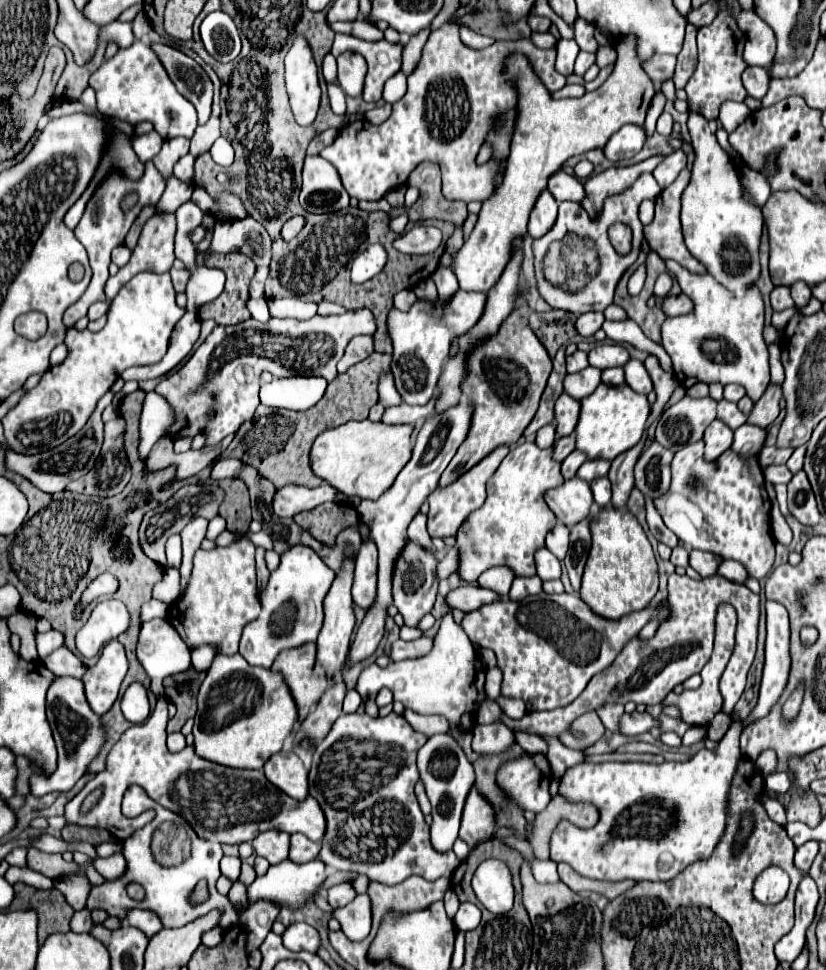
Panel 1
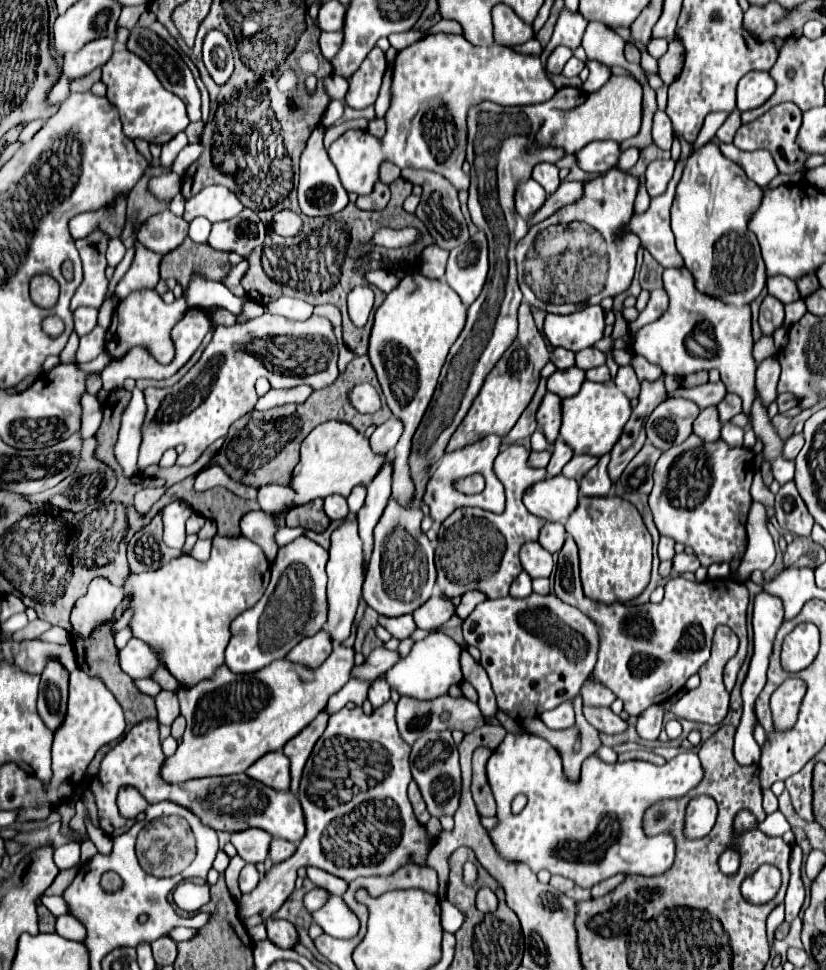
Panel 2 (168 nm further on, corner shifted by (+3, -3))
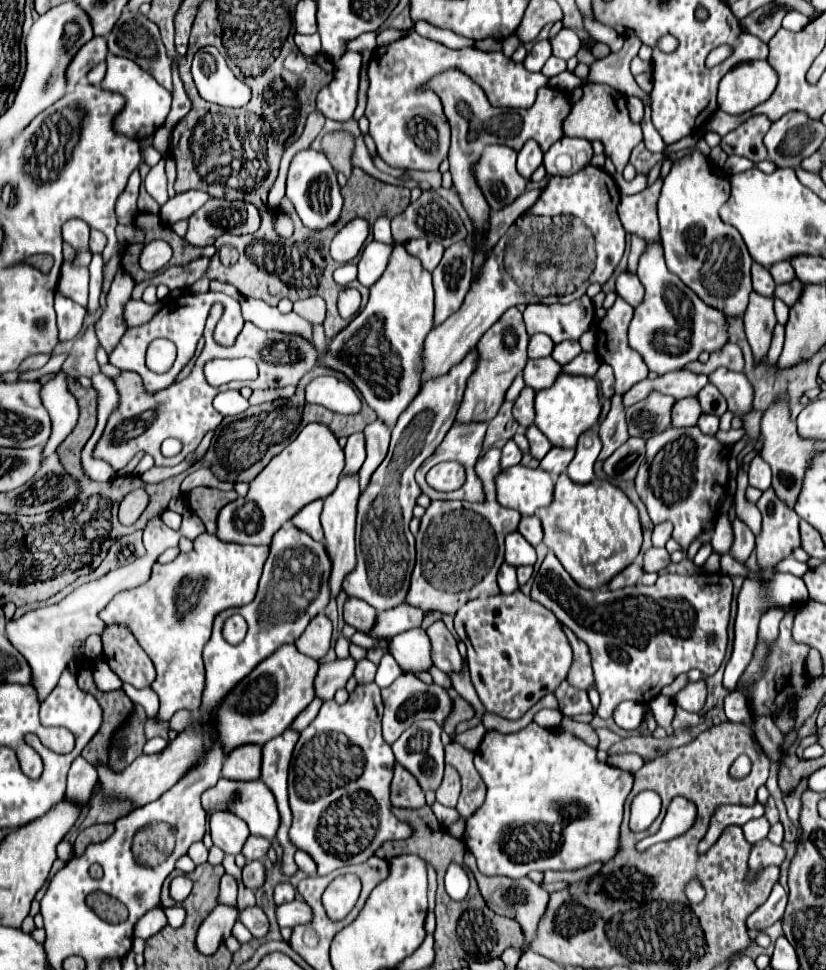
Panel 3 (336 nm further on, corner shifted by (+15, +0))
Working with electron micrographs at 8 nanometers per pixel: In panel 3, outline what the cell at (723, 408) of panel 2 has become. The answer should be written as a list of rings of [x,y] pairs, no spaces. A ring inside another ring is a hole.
[[[710,383],[704,389],[700,389],[700,393],[696,397],[698,397],[700,407],[702,407],[704,413],[712,413],[712,415],[718,415],[720,417],[726,411],[726,399]]]

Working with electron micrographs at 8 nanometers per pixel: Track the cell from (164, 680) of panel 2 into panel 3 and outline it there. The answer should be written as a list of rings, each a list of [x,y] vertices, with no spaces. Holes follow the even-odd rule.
[[[108,623],[100,639],[104,661],[124,683],[142,689],[154,681],[154,665],[126,625]]]

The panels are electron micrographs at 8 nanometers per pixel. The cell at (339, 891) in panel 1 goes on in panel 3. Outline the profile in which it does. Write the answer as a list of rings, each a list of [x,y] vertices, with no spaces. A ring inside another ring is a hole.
[[[278,883],[274,887],[274,903],[280,905],[280,903],[286,903],[286,901],[292,901],[296,895],[296,889],[290,885],[290,883]]]

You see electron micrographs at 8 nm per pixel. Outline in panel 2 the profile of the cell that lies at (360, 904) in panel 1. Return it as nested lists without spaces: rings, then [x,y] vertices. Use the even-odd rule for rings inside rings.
[[[332,896],[318,912],[312,912],[312,918],[316,924],[322,926],[322,930],[334,938],[350,940],[360,930],[358,916],[344,904],[340,896]]]

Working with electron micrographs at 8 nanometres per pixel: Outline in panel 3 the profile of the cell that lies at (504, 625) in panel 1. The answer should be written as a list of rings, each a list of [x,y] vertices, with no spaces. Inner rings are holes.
[[[522,591],[468,601],[454,617],[454,629],[468,647],[472,685],[486,707],[506,719],[520,719],[536,701],[552,693],[572,663],[572,649],[560,621]]]

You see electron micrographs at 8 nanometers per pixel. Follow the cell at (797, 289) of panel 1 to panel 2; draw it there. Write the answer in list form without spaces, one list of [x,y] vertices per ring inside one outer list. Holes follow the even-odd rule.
[[[774,276],[774,278],[768,278],[766,282],[768,286],[768,292],[778,298],[782,304],[788,304],[788,302],[794,302],[800,298],[800,292],[796,288],[796,282],[794,280],[788,280],[784,276]]]

